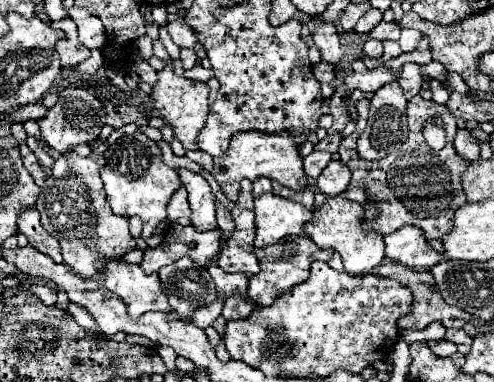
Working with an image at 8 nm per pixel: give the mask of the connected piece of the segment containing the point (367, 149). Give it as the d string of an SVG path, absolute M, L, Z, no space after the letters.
M398 83L380 87L380 91L376 91L372 97L368 125L358 139L358 155L362 155L364 159L382 159L384 155L398 151L404 145L408 134L406 107L407 99L400 91Z

